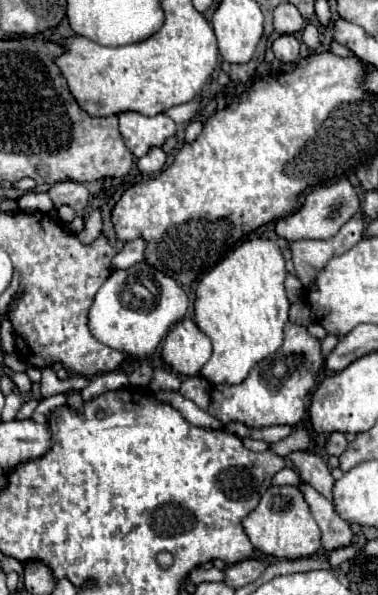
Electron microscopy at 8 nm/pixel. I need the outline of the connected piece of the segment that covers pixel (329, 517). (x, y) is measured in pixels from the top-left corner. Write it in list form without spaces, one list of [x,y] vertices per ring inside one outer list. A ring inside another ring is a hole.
[[[300,484],[298,486],[304,494],[304,500],[308,502],[320,530],[322,530],[322,548],[332,552],[336,548],[342,546],[350,546],[354,540],[354,534],[348,526],[348,522],[344,522],[336,510],[332,508],[332,502],[326,500],[322,494],[318,494],[312,486],[308,484]]]

